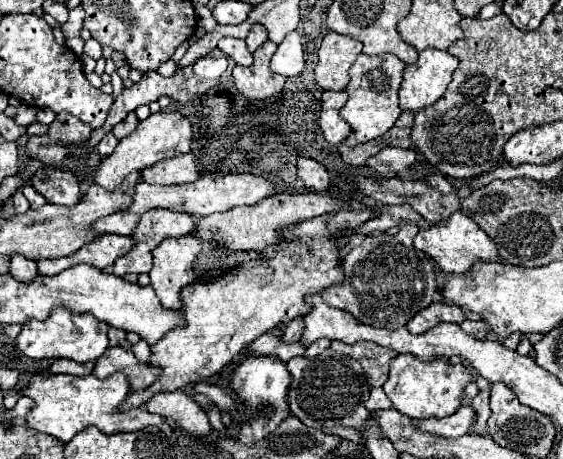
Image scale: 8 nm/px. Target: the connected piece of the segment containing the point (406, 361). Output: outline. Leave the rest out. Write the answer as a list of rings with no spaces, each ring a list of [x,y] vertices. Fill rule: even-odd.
[[[399,354],[391,362],[391,374],[383,390],[393,402],[393,406],[409,418],[421,418],[421,420],[423,418],[445,418],[445,416],[451,416],[451,412],[455,412],[461,406],[463,388],[469,382],[473,382],[473,374],[463,364],[451,366],[447,360],[423,362],[415,356]]]

